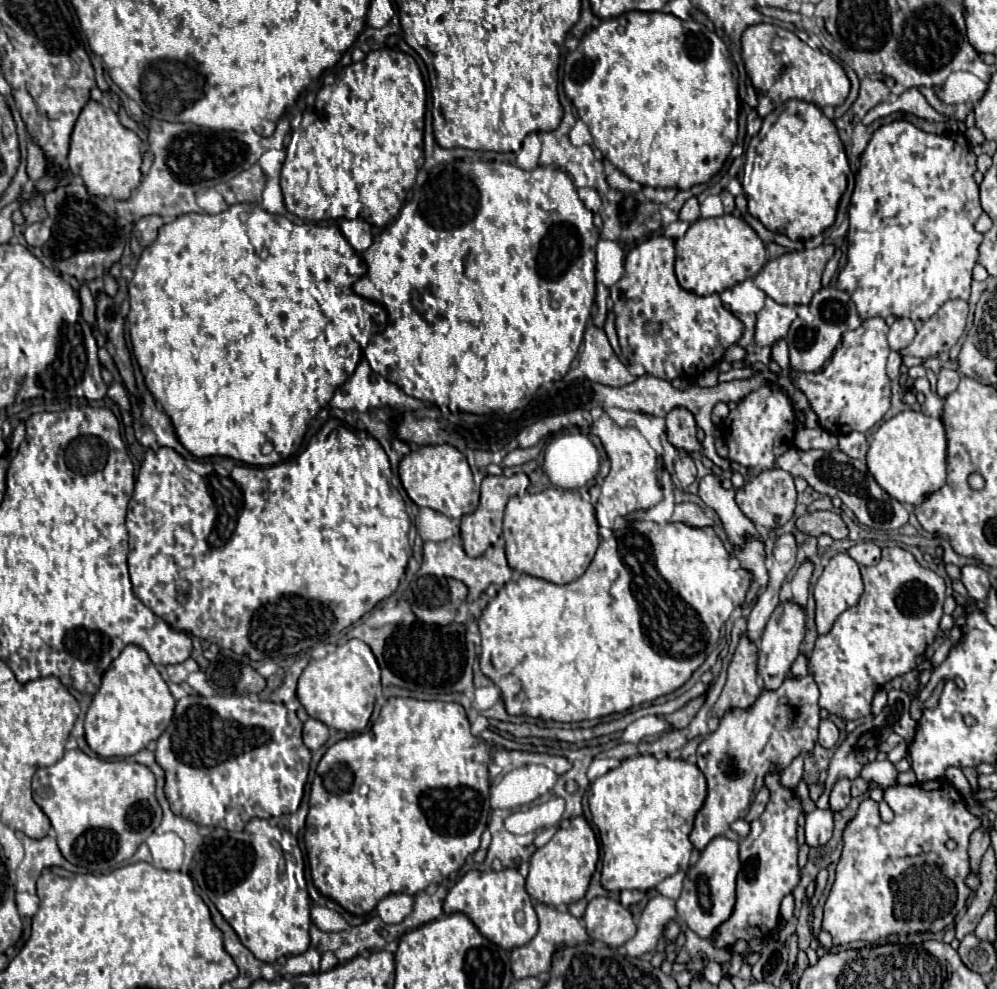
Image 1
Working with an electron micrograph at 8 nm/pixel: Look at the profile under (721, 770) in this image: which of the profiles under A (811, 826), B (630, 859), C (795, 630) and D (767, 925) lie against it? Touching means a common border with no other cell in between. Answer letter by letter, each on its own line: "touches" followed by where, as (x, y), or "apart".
A: apart
B: touches (701, 805)
C: touches (779, 685)
D: touches (769, 772)

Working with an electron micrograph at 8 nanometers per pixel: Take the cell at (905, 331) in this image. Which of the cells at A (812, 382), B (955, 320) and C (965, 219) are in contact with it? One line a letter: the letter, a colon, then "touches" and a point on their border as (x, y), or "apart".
A: touches (887, 339)
B: touches (912, 340)
C: touches (908, 318)

